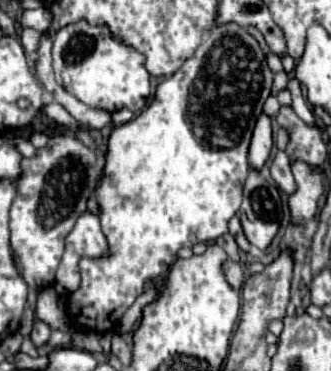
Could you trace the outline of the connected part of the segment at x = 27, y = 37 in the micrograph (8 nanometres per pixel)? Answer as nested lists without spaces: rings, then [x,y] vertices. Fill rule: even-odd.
[[[31,28],[23,29],[20,40],[23,48],[26,49],[26,53],[34,53],[38,49],[40,37],[41,32],[37,30]]]

